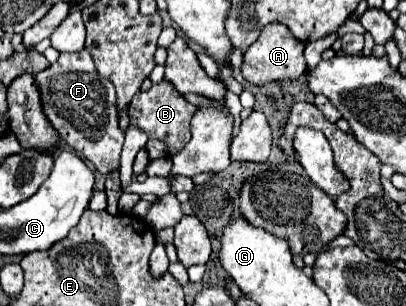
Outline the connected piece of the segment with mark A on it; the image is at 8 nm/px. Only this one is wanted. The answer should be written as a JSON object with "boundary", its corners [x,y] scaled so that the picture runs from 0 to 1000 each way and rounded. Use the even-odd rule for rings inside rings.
{"boundary":[[[660,75],[640,121],[601,167],[596,199],[596,245],[606,265],[626,278],[675,271],[695,258],[734,258],[754,232],[754,193],[749,193],[749,141],[739,141],[714,95],[704,95],[695,75]]]}

